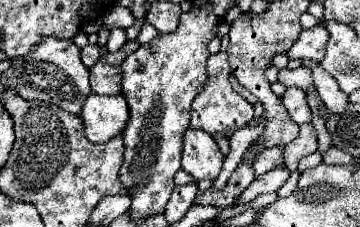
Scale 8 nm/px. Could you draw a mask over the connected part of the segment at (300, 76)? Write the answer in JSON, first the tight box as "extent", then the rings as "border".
{"extent":[278,66,312,90],"border":[[[300,66],[300,70],[280,70],[278,80],[286,86],[296,86],[296,88],[308,90],[308,86],[312,86],[312,72],[304,66]]]}

